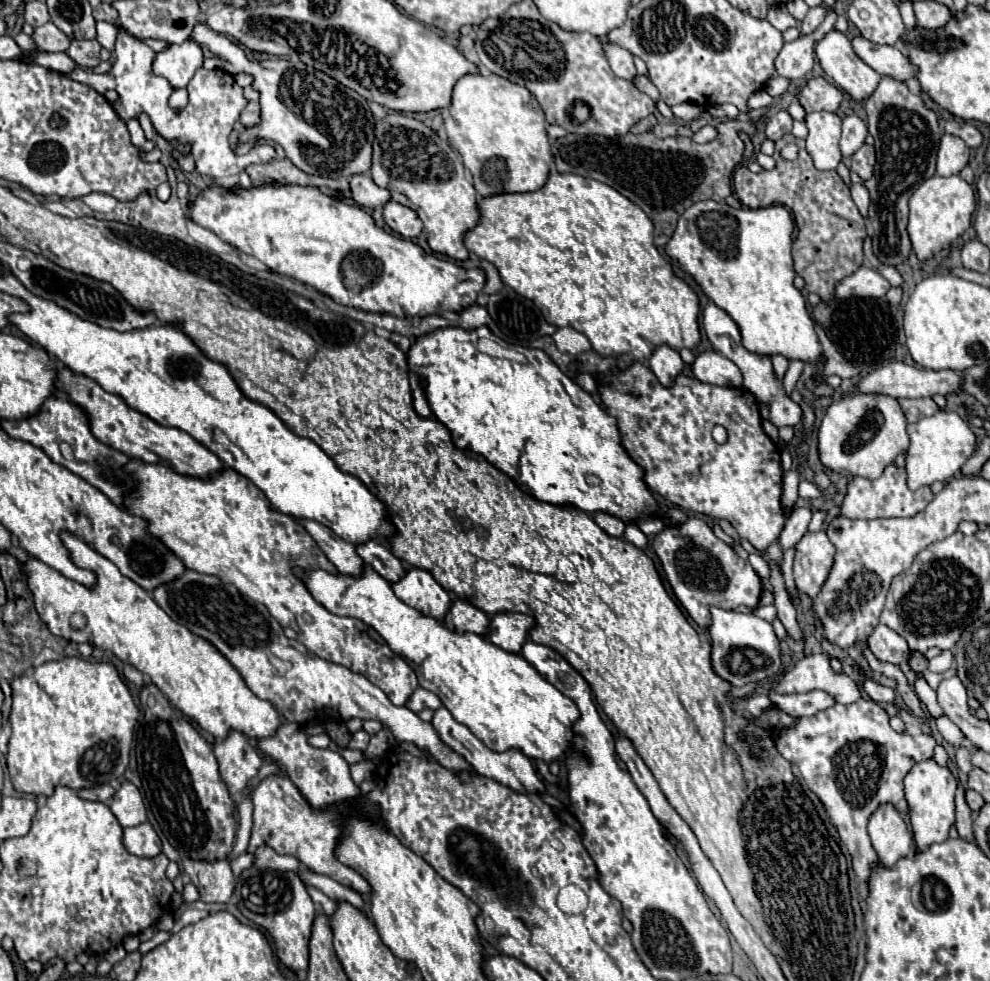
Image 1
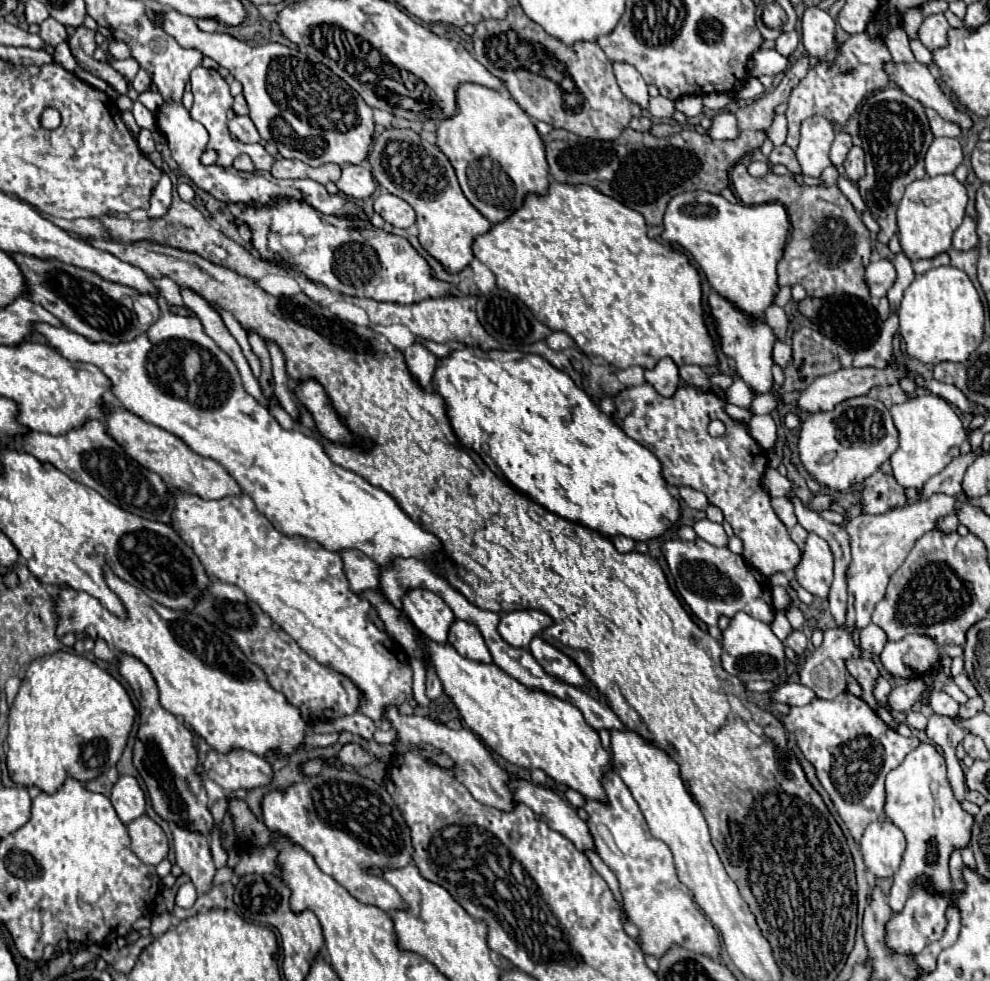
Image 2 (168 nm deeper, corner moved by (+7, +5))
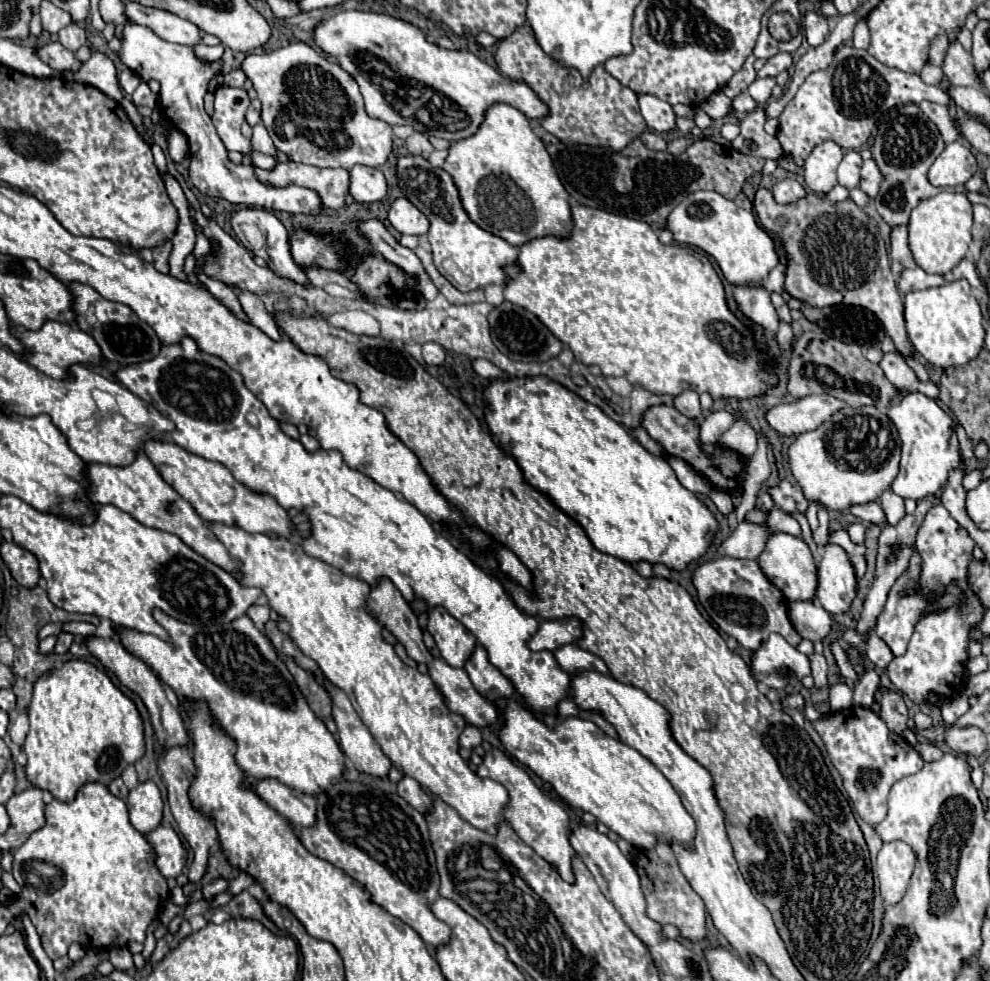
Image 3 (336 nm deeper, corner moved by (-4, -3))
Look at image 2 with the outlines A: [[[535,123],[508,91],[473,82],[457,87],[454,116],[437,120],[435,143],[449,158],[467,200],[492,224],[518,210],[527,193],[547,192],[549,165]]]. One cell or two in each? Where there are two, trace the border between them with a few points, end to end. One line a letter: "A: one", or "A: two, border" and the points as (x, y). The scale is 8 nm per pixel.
A: one

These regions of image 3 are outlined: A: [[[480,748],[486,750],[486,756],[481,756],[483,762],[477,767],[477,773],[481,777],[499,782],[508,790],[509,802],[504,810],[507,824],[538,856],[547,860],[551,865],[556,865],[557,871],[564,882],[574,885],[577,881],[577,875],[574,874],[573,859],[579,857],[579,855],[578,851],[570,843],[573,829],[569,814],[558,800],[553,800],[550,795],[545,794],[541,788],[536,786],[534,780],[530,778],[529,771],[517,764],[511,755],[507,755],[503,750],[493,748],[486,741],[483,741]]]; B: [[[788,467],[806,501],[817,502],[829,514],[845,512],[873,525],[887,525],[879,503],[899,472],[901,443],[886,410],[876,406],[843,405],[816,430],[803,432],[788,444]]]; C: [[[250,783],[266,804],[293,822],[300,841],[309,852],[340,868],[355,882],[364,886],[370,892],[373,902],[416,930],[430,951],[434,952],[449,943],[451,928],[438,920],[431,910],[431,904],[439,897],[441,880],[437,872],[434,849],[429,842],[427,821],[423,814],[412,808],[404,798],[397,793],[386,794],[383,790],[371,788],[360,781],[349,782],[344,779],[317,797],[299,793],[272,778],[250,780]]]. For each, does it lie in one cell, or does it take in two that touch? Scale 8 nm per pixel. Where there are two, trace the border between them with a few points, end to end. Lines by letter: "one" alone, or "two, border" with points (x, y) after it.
A: one
B: two, border (878, 501), (854, 504), (848, 509), (849, 512)
C: two, border (317, 797), (315, 824), (297, 829)

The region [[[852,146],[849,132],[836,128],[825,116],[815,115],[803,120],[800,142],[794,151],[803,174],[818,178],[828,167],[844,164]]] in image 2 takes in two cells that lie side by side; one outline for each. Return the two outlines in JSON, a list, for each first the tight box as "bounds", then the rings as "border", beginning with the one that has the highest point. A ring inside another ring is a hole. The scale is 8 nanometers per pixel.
[{"bounds":[795,115,836,178],"border":[[[823,115],[803,120],[800,127],[800,142],[795,154],[806,176],[818,178],[832,166],[829,159],[836,126]]]},{"bounds":[829,127,852,166],"border":[[[842,127],[835,128],[833,143],[830,148],[829,159],[831,159],[832,166],[841,166],[844,164],[849,150],[852,148],[852,136],[849,132],[845,132]]]}]

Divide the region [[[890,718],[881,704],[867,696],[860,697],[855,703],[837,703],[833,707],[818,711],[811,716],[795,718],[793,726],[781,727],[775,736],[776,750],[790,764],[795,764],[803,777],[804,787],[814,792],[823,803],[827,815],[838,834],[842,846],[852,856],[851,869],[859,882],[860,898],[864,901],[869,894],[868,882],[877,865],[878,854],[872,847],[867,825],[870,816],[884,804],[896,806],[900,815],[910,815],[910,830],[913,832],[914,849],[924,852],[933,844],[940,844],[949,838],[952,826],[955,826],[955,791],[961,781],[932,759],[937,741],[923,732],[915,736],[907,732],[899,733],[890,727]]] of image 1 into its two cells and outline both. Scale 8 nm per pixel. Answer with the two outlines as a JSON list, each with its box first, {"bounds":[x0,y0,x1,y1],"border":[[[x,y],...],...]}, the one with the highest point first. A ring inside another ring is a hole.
[{"bounds":[775,696,937,901],"border":[[[867,696],[860,697],[855,703],[837,703],[833,707],[818,711],[811,716],[795,718],[793,726],[781,727],[775,736],[776,750],[790,764],[795,764],[803,777],[804,787],[814,792],[823,803],[827,815],[838,834],[842,846],[852,856],[851,869],[856,874],[859,882],[860,898],[864,901],[869,894],[868,882],[877,865],[878,854],[872,847],[867,825],[870,816],[884,804],[896,806],[900,815],[906,815],[909,807],[905,799],[904,779],[915,763],[931,759],[937,741],[929,734],[923,732],[915,736],[907,732],[899,733],[890,727],[890,718],[881,704],[875,703]]]},{"bounds":[904,759,961,852],"border":[[[926,759],[915,763],[905,775],[904,792],[908,803],[910,830],[913,832],[914,849],[924,852],[933,844],[940,844],[949,838],[952,826],[955,826],[955,791],[961,781],[950,772],[950,769],[936,763],[934,759]]]}]

